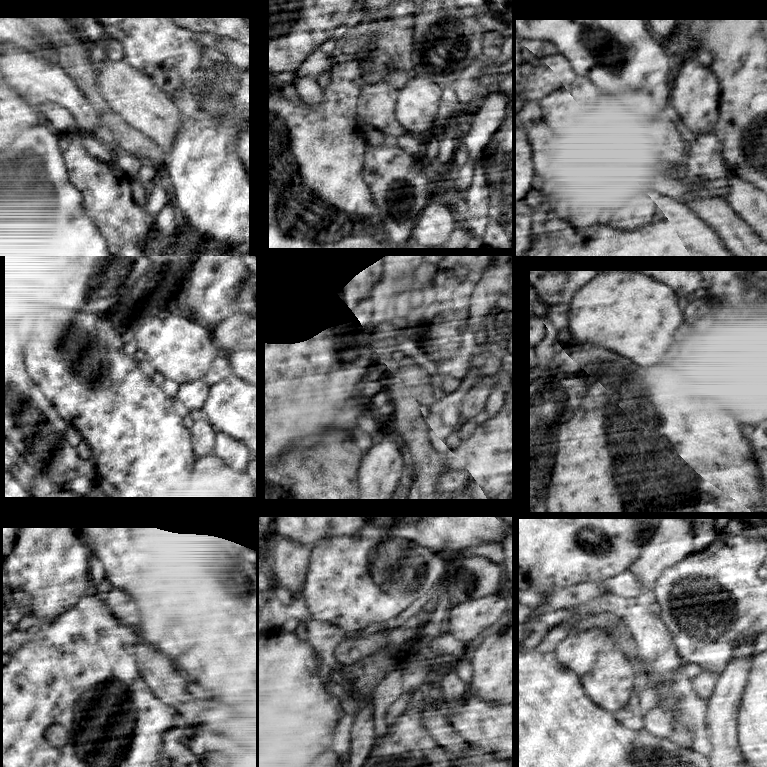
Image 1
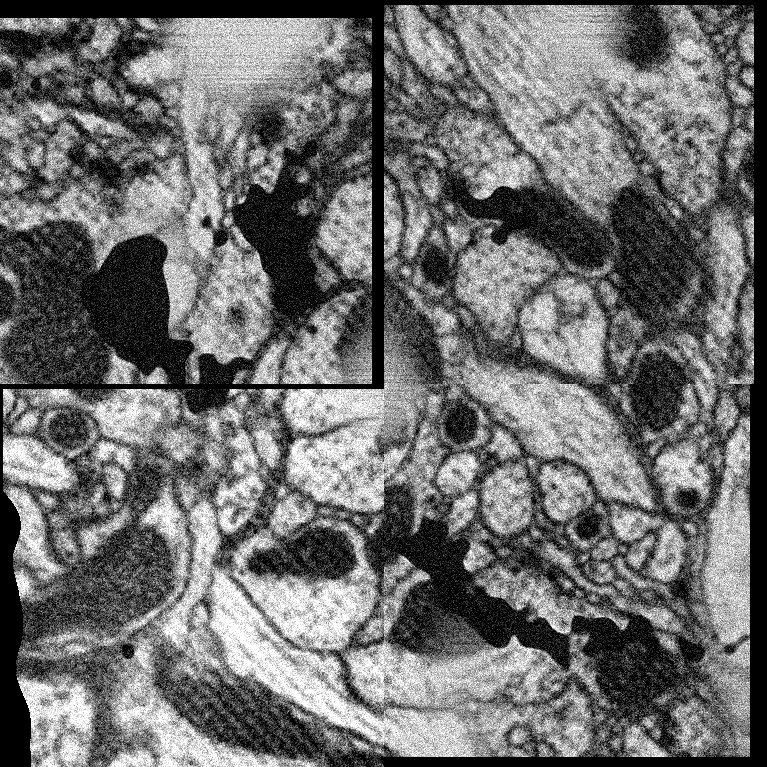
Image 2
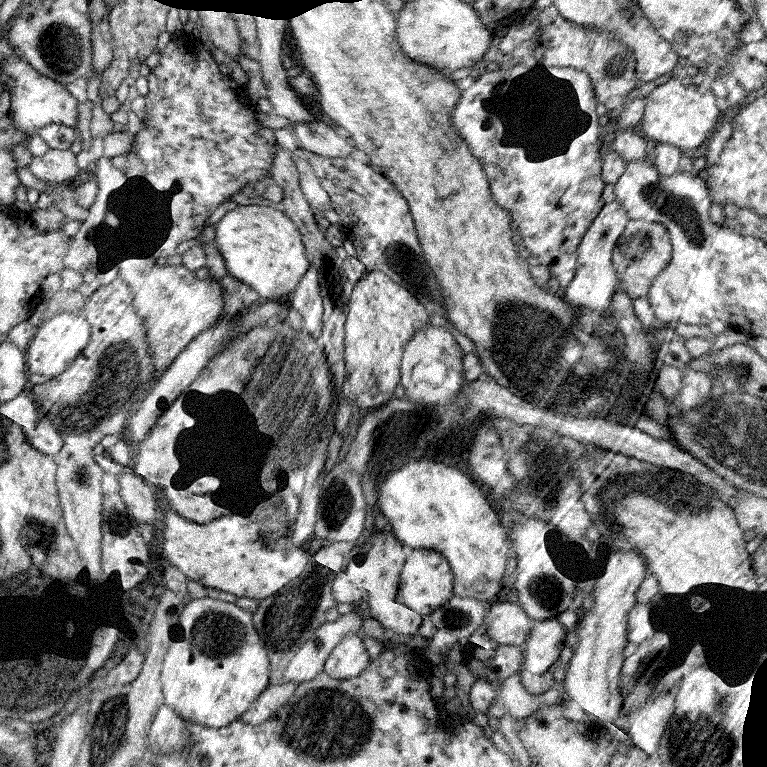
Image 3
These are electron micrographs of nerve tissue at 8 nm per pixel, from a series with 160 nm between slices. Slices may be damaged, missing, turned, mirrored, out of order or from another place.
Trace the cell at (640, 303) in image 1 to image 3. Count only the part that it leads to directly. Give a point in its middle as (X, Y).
(263, 246)

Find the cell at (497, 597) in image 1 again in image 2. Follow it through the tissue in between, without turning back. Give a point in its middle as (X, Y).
(459, 473)

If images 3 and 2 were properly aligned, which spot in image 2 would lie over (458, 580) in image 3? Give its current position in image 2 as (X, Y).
(597, 487)

